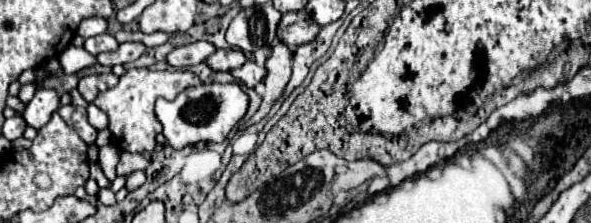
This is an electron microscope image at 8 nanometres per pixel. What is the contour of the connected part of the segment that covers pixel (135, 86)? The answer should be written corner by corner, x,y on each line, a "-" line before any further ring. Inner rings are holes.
129,68
115,88
101,92
93,102
99,106
109,118
109,130
115,138
115,144
125,152
151,152
155,148
155,136
161,132
161,124
153,114
153,106
157,98
175,100
181,90
197,86
201,80
187,70
173,70
173,72
157,72
147,68

